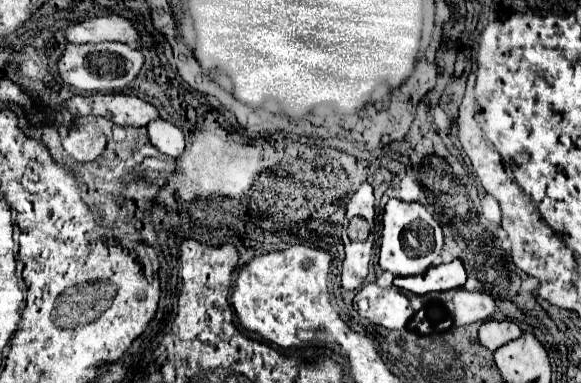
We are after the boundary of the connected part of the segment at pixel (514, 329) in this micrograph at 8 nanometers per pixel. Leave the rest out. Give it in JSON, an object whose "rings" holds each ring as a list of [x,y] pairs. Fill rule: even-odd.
{"rings":[[[484,321],[480,325],[480,331],[478,331],[478,343],[490,351],[496,351],[498,347],[518,339],[522,335],[520,327],[512,321]]]}

